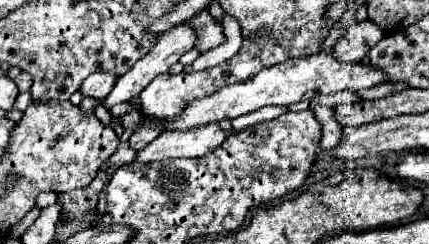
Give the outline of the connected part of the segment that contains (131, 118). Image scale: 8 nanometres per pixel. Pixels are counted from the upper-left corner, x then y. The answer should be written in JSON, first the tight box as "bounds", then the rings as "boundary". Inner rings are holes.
{"bounds":[120,111,142,142],"boundary":[[[133,111],[129,114],[121,116],[121,125],[123,126],[124,132],[120,137],[120,142],[128,141],[132,133],[134,133],[137,124],[142,118],[141,111]]]}

